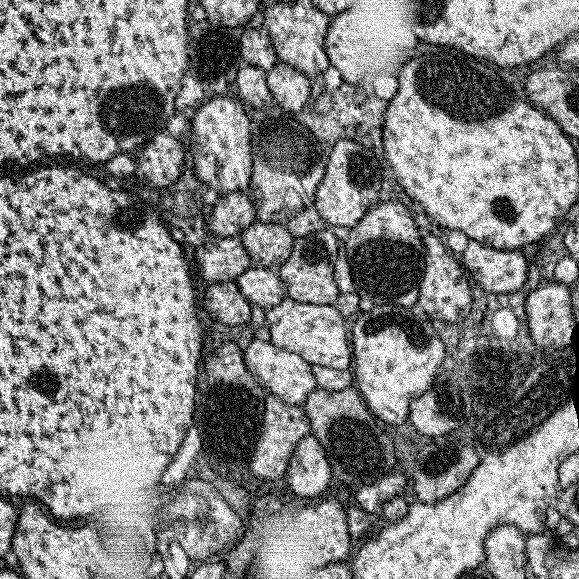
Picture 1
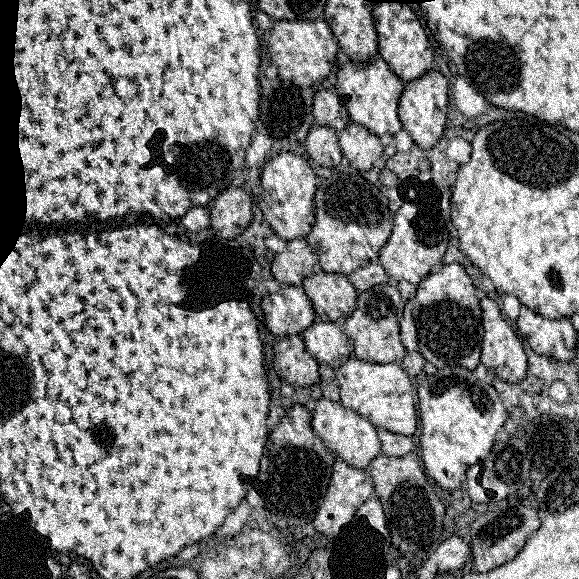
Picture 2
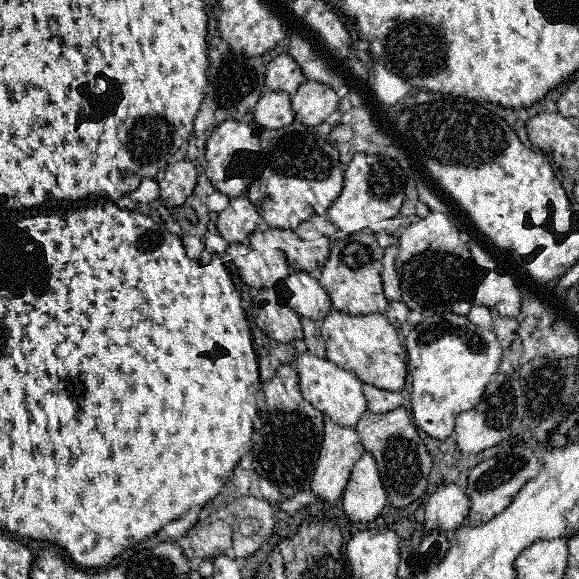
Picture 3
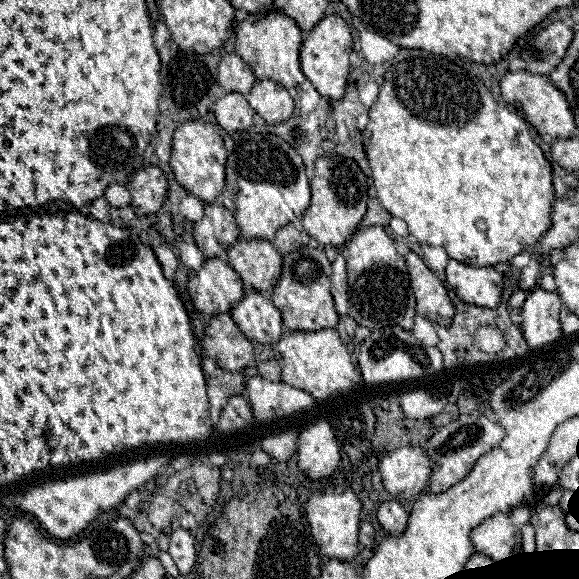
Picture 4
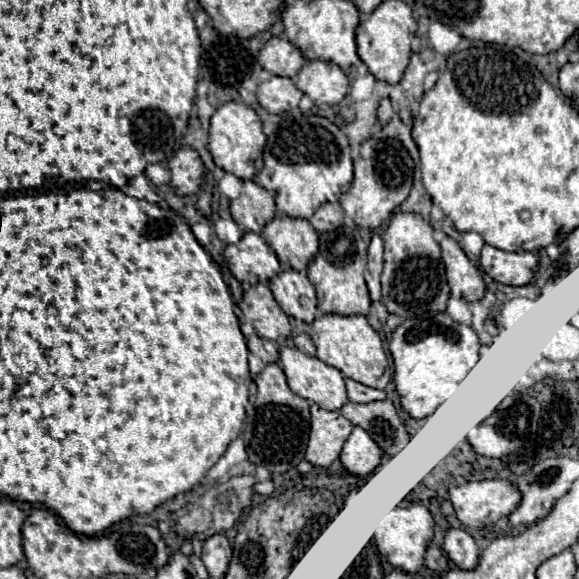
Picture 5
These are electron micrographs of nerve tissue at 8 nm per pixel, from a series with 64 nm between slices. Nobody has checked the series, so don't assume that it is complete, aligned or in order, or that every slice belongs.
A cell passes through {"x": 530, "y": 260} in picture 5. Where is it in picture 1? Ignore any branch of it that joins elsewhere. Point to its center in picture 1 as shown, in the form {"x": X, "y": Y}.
{"x": 500, "y": 271}

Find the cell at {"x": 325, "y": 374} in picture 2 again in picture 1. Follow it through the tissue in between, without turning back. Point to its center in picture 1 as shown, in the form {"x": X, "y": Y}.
{"x": 258, "y": 324}

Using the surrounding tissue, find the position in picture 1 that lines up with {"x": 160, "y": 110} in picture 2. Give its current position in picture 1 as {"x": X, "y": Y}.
{"x": 83, "y": 57}

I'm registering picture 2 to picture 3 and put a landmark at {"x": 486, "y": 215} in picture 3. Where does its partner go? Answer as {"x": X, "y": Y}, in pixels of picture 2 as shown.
{"x": 555, "y": 234}

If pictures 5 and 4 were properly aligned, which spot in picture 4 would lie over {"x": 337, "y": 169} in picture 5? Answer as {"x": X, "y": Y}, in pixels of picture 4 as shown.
{"x": 293, "y": 186}

